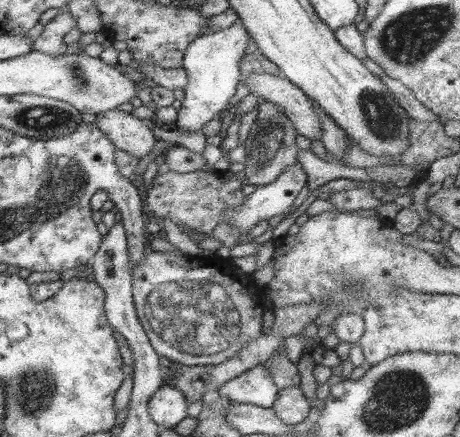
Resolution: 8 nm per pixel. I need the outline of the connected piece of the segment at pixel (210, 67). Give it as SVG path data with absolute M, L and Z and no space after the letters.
M234 22L228 28L216 28L212 34L202 34L188 44L180 66L188 76L188 84L184 88L184 100L180 102L182 108L178 108L176 116L178 130L200 132L206 122L214 122L218 118L218 112L228 104L236 92L236 84L242 80L240 60L246 56L244 50L250 42L252 38L246 28L240 22Z

